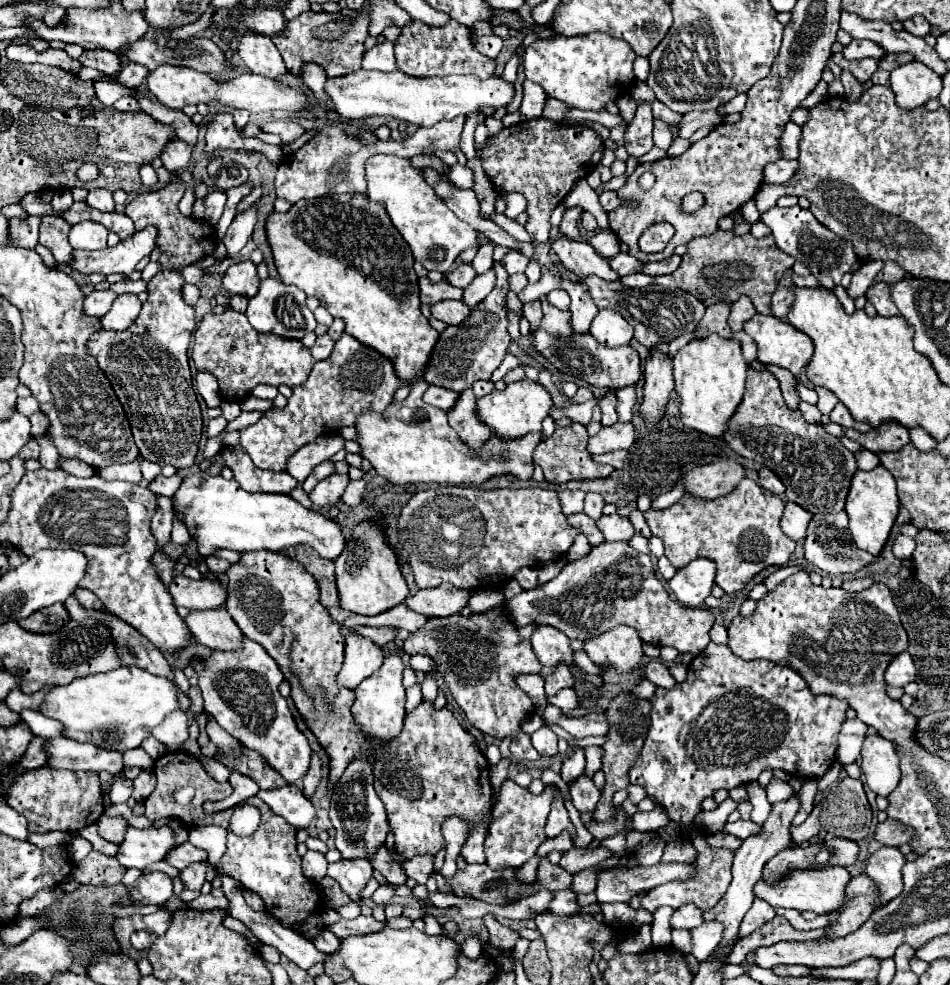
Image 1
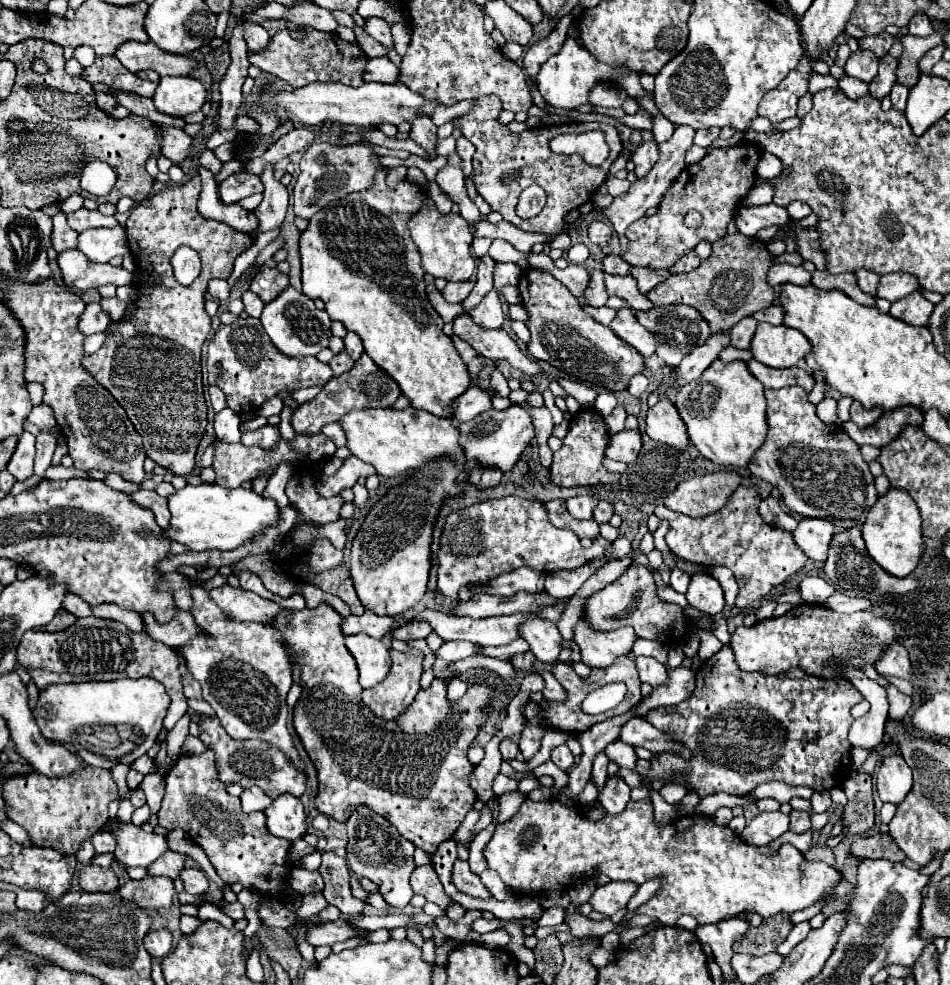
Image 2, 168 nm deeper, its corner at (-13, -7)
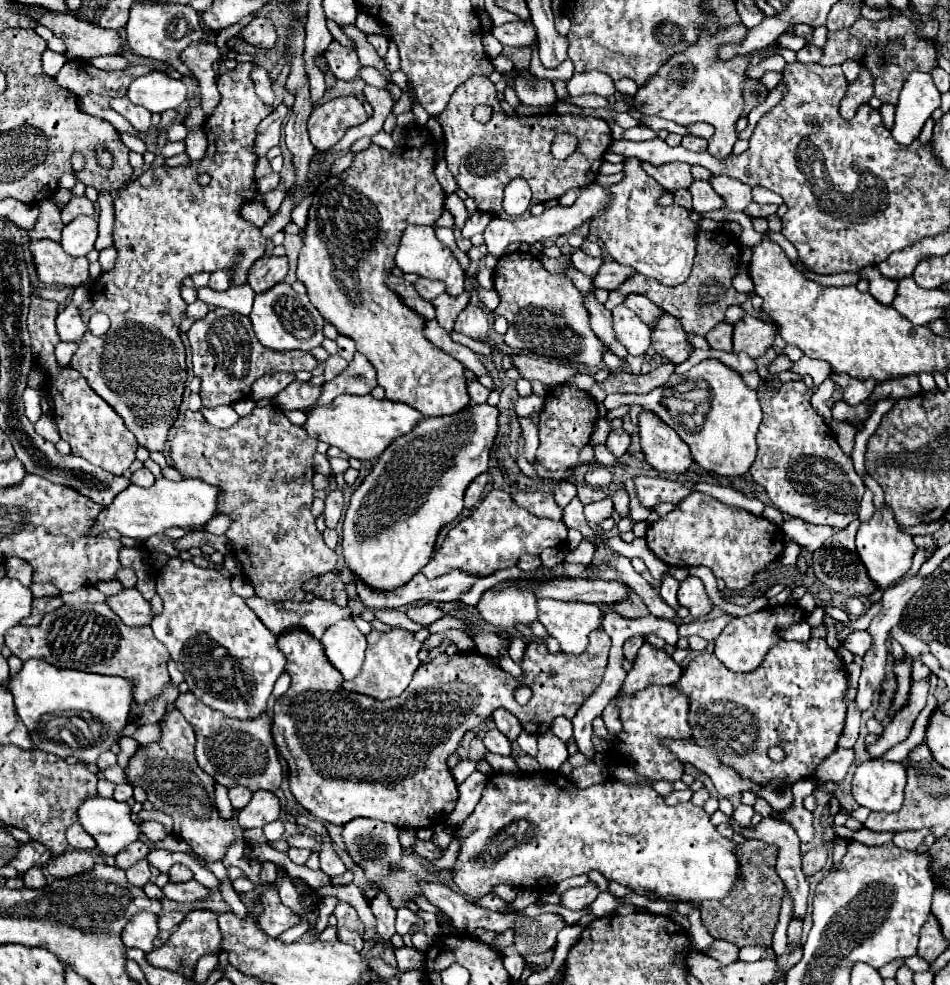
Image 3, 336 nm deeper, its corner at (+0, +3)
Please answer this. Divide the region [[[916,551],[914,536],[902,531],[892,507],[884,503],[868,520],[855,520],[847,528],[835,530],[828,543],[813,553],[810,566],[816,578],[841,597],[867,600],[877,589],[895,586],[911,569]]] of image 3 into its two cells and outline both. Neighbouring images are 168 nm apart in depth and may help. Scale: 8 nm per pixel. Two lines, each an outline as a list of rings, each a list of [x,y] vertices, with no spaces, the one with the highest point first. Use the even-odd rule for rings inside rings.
[[[884,503],[877,507],[868,520],[861,521],[855,536],[856,550],[860,560],[868,570],[869,580],[877,585],[878,589],[886,590],[895,586],[901,577],[911,569],[916,545],[914,536],[902,531],[896,521],[892,507]]]
[[[855,520],[847,528],[835,530],[828,543],[825,546],[820,546],[820,549],[813,553],[810,566],[814,569],[813,573],[816,578],[827,588],[839,593],[841,597],[856,597],[867,600],[878,588],[869,580],[868,570],[860,560],[856,550],[855,536],[859,526],[860,521]]]

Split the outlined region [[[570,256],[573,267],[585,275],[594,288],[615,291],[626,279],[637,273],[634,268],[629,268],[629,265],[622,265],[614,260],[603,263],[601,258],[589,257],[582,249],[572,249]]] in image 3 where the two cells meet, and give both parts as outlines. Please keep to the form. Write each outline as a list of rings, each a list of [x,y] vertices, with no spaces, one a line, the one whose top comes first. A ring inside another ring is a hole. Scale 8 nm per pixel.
[[[572,249],[570,252],[571,261],[573,267],[582,275],[585,275],[585,278],[588,278],[590,284],[594,285],[593,278],[598,274],[600,266],[602,266],[603,261],[601,258],[589,257],[588,255],[582,252],[582,249]]]
[[[606,261],[600,266],[598,274],[593,278],[594,288],[602,288],[607,291],[615,291],[626,281],[637,273],[634,268],[629,265],[622,265],[617,261]]]

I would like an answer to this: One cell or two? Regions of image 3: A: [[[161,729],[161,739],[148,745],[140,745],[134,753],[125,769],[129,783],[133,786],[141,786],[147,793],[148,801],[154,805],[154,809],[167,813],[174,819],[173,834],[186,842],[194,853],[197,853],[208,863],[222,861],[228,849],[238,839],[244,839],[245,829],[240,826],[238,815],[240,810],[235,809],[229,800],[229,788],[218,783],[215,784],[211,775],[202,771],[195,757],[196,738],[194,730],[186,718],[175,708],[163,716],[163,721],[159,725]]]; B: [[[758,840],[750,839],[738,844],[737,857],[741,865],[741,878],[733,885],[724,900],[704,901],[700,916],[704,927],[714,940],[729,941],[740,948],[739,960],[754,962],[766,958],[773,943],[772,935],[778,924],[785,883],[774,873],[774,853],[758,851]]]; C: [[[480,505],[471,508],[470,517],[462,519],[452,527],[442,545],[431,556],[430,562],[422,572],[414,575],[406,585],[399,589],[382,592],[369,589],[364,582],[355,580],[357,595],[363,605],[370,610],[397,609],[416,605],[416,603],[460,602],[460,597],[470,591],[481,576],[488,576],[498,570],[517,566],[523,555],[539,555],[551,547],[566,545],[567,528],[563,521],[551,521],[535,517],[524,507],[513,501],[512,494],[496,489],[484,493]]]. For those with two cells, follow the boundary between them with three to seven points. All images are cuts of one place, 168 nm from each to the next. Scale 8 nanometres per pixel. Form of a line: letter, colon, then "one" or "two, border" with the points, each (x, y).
A: two, border (215, 784), (214, 801), (218, 812), (227, 818), (231, 815), (234, 808)
B: two, border (769, 947), (763, 944), (749, 944), (740, 948)
C: two, border (421, 573), (428, 578), (434, 578), (451, 569), (460, 568), (463, 571), (480, 576)

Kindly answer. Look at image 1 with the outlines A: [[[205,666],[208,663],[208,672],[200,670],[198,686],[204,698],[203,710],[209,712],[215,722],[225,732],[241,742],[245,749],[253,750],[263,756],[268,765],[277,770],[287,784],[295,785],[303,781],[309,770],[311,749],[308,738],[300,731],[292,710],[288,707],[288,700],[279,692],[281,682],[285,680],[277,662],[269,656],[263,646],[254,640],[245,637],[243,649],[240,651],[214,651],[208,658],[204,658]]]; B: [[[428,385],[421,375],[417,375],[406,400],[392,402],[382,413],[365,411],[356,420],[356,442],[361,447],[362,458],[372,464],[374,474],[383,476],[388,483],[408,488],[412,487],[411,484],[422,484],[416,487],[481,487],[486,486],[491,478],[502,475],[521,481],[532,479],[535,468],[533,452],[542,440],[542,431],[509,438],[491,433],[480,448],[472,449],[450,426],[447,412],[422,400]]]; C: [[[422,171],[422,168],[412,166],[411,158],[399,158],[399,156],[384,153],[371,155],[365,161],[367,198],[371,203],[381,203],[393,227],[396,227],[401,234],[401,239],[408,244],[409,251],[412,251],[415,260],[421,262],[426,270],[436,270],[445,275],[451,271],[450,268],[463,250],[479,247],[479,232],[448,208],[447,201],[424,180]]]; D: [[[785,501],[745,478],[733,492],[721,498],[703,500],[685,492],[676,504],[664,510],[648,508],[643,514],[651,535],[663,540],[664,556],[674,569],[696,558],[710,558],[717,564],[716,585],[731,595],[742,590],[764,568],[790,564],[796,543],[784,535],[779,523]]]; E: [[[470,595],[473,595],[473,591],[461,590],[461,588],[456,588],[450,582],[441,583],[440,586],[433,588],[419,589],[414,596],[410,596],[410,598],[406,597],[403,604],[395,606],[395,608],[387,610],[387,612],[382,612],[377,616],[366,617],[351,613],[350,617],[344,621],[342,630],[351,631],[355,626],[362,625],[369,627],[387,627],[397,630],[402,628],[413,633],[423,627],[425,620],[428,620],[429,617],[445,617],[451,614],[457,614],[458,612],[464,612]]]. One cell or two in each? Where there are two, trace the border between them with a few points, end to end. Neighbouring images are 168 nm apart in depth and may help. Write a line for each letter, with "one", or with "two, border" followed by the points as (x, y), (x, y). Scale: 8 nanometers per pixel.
A: one
B: one
C: one
D: one
E: two, border (403, 604), (416, 611), (428, 617)

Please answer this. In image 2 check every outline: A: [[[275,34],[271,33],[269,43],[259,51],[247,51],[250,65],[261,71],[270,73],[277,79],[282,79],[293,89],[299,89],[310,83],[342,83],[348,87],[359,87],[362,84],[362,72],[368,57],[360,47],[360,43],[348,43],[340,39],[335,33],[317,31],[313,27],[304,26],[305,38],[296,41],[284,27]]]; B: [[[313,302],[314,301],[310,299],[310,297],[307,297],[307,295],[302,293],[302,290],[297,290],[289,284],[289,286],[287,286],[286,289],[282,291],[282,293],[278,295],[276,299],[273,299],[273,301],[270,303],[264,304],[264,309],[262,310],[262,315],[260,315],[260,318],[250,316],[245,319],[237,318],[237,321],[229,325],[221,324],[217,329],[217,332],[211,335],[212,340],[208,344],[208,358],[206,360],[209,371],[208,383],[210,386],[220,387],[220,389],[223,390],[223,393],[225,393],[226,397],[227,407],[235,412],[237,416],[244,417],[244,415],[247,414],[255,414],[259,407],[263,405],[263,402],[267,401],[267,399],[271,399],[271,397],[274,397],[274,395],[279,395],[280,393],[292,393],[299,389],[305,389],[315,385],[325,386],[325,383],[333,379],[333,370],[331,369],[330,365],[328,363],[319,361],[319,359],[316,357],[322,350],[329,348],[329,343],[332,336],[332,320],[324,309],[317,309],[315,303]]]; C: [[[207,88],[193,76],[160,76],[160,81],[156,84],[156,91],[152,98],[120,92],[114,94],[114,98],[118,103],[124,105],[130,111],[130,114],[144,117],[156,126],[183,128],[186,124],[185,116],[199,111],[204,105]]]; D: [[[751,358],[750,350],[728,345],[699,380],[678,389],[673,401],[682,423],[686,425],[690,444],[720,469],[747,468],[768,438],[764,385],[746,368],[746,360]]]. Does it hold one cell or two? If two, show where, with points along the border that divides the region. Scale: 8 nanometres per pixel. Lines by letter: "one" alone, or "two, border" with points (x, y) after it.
A: one
B: two, border (260, 318), (262, 328), (269, 341), (282, 354), (294, 357), (301, 355), (315, 356)
C: two, border (152, 98), (154, 108), (158, 112), (171, 117), (183, 118)
D: two, border (718, 359), (723, 362), (742, 359), (745, 362)

